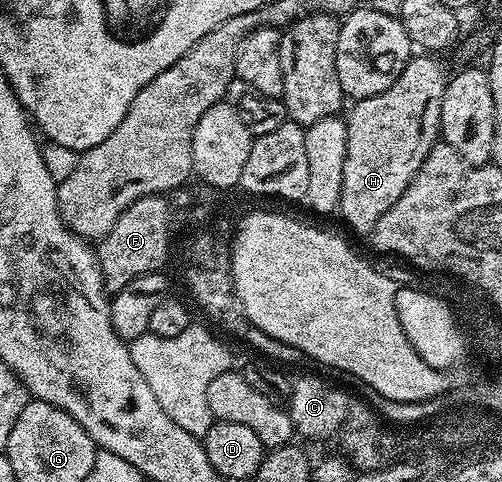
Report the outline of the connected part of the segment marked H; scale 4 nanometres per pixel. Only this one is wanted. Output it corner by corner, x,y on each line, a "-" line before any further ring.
417,54
409,59
405,69
379,94
363,98
352,105
345,120
347,126
347,158
343,162
343,190
339,216
357,236
368,237
375,230
375,222
391,210
391,206
403,194
413,175
423,166
427,154
438,143
441,134
441,107
447,83
447,71
433,54

